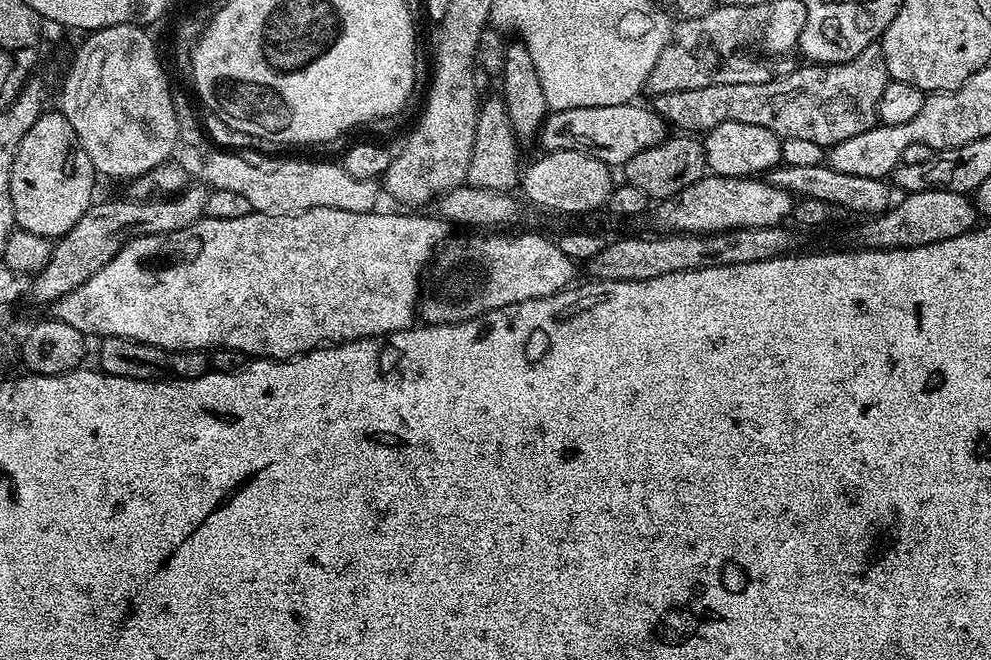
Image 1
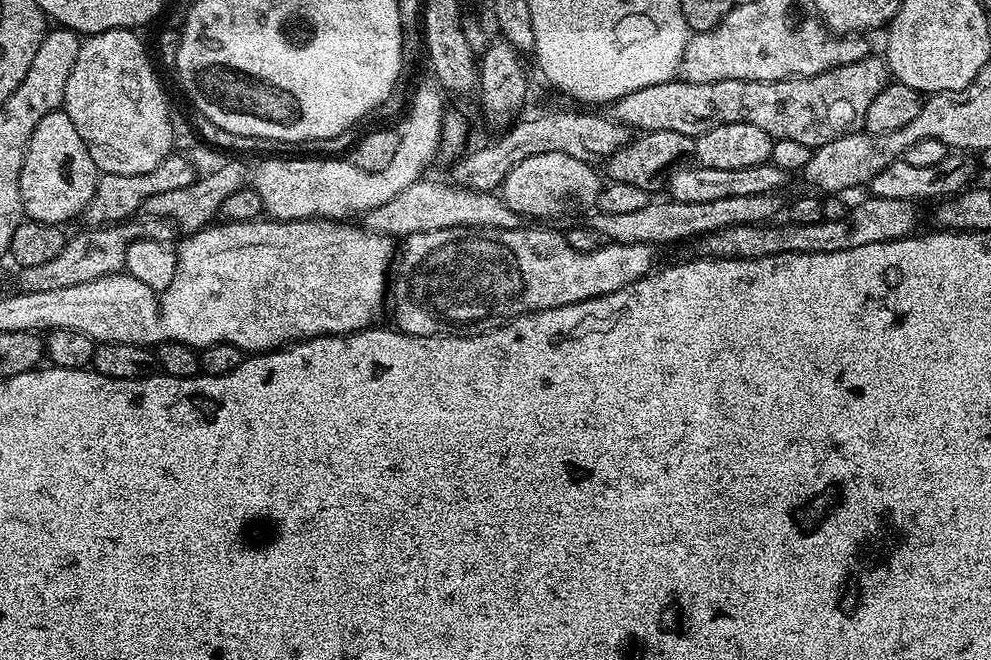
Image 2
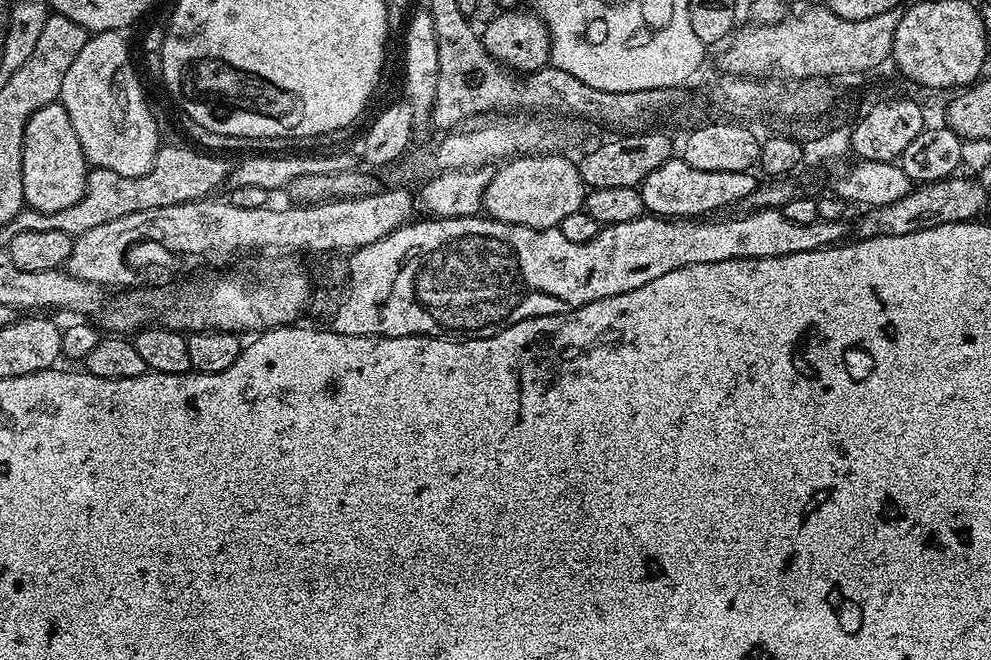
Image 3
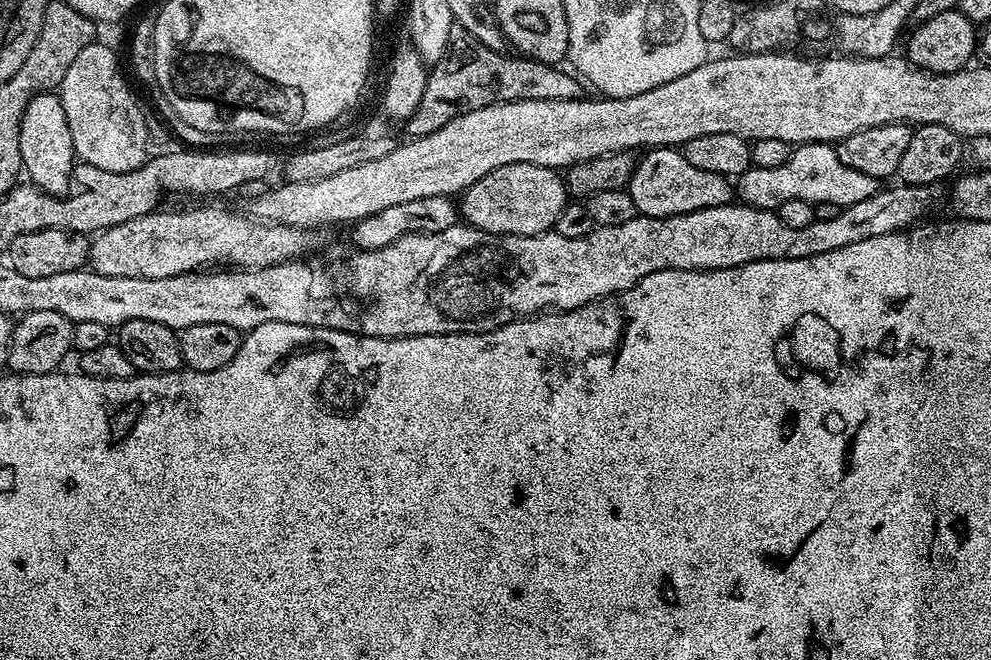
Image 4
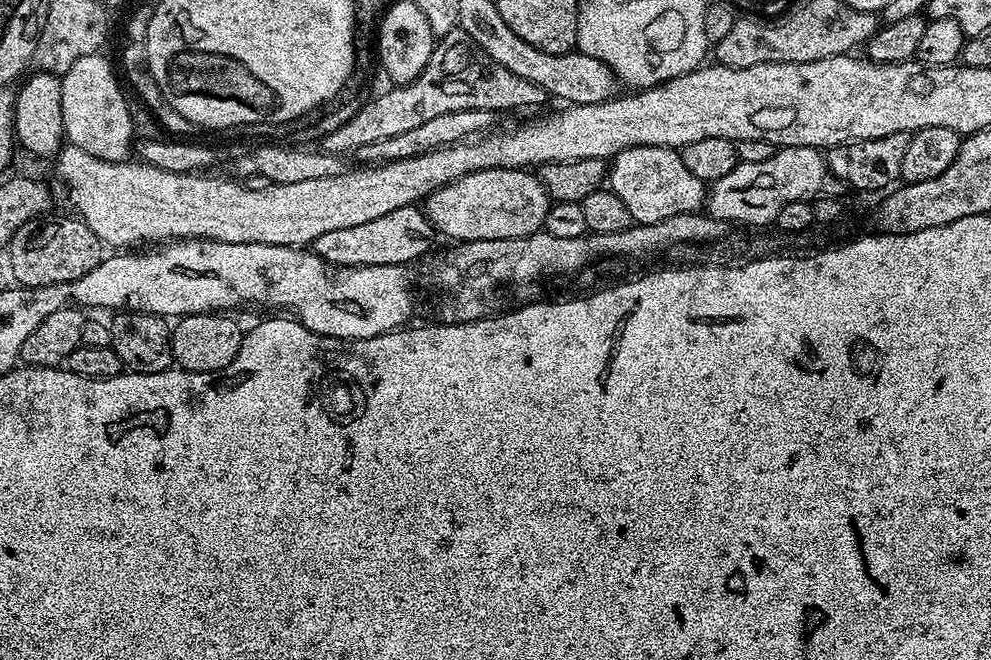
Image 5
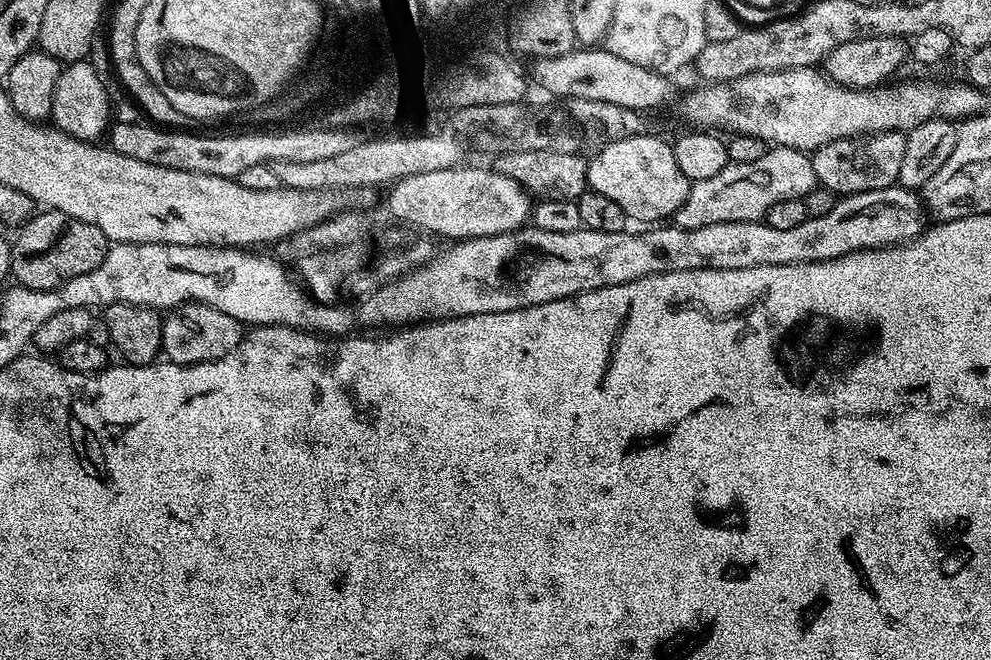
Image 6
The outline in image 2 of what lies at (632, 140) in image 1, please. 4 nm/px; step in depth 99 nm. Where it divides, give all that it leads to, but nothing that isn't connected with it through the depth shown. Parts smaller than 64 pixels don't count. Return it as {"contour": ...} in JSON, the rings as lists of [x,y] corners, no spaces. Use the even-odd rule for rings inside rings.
{"contour":[[[556,110],[554,112],[540,112],[537,116],[526,117],[525,120],[517,119],[511,127],[499,135],[501,137],[494,144],[486,144],[482,148],[474,149],[473,152],[465,151],[459,157],[461,160],[452,168],[451,183],[457,184],[459,188],[469,188],[479,192],[496,192],[503,185],[506,174],[510,174],[510,170],[514,170],[514,166],[518,166],[518,162],[526,162],[526,158],[534,158],[534,154],[570,154],[570,158],[596,162],[599,156],[607,158],[614,150],[618,150],[622,145],[628,143],[630,139],[629,128],[618,123],[617,120],[613,120],[611,115],[599,116],[596,113],[599,111],[596,110],[580,111],[584,112]]]}

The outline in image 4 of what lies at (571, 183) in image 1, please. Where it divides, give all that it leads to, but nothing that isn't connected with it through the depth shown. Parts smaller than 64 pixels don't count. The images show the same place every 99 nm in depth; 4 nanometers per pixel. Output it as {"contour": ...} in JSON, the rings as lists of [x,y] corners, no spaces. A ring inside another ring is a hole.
{"contour":[[[511,164],[490,170],[486,178],[478,178],[478,182],[464,189],[458,207],[463,223],[478,230],[507,236],[537,236],[555,229],[558,214],[562,214],[569,200],[565,177],[557,169]]]}

